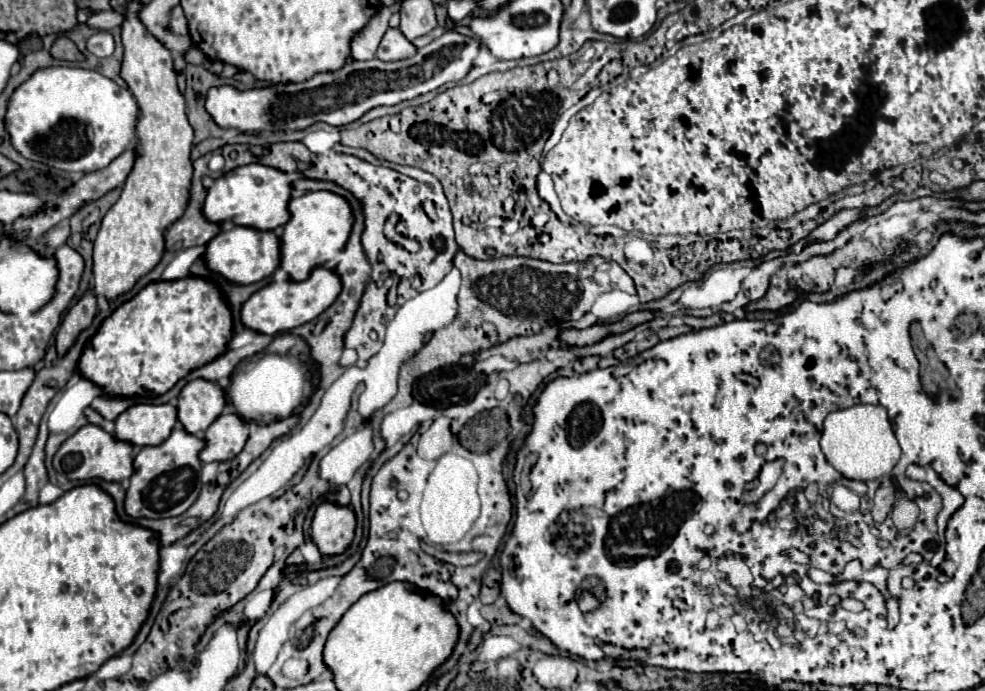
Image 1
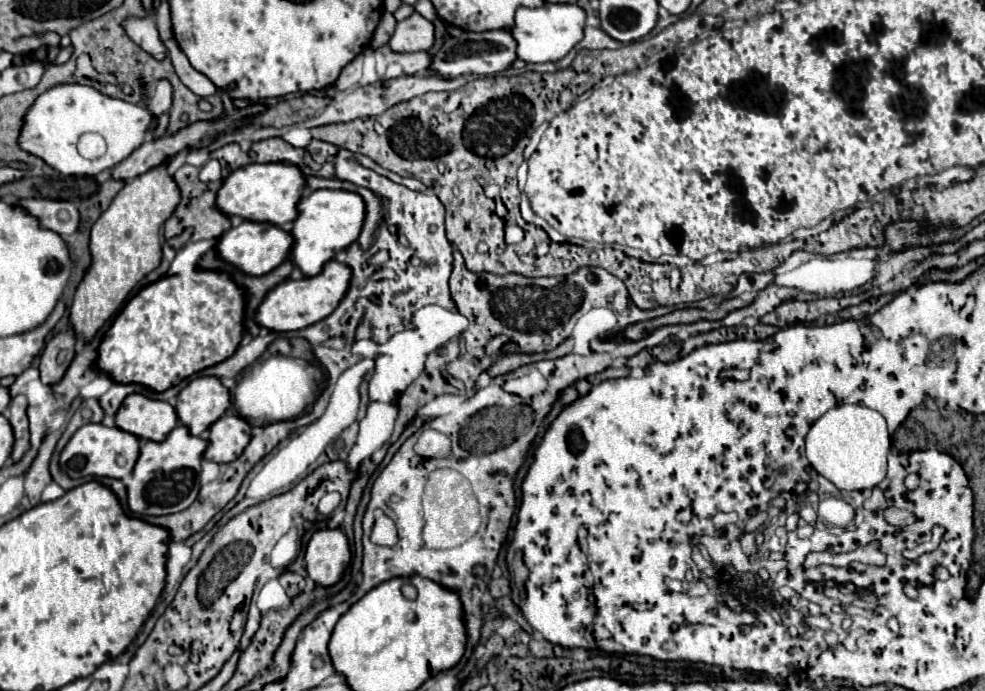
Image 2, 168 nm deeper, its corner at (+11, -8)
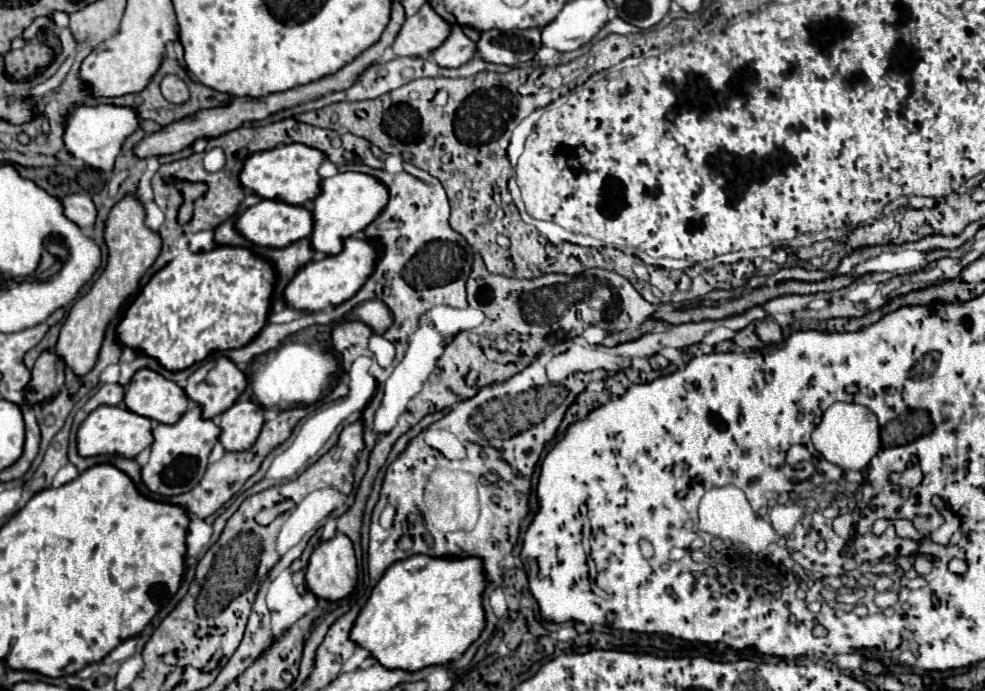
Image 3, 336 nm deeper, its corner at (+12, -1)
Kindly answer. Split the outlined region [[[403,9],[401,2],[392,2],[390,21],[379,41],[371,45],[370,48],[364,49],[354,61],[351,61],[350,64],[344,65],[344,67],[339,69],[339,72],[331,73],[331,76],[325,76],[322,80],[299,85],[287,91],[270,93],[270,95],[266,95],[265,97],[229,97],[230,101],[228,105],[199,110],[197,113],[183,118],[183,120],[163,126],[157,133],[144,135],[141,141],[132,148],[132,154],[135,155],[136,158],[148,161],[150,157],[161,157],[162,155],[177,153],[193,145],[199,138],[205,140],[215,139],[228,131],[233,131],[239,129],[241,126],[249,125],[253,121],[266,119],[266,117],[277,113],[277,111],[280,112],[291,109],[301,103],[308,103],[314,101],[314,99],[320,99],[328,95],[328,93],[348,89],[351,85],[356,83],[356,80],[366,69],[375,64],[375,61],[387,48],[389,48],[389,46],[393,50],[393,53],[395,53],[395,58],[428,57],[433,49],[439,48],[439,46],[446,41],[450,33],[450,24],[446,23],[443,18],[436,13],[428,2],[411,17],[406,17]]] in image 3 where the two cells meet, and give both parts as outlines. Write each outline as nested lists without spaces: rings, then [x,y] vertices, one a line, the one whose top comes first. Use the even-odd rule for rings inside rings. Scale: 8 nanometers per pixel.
[[[394,1],[391,4],[390,21],[387,28],[383,31],[379,41],[371,45],[370,48],[364,49],[354,61],[344,65],[339,72],[331,73],[331,76],[325,76],[322,80],[312,81],[309,84],[299,85],[287,91],[270,93],[265,97],[229,97],[228,105],[215,106],[213,108],[202,109],[183,118],[183,120],[175,121],[170,125],[163,126],[157,133],[144,135],[135,147],[132,148],[132,154],[136,158],[146,160],[150,157],[161,157],[162,155],[170,155],[177,153],[190,145],[193,145],[199,138],[205,140],[215,139],[228,131],[239,129],[241,126],[249,125],[253,121],[261,121],[266,119],[277,111],[291,109],[301,103],[308,103],[314,99],[320,99],[328,93],[342,91],[351,87],[356,83],[356,80],[363,74],[366,69],[375,64],[375,61],[383,54],[383,52],[395,42],[399,30],[406,19],[406,14],[403,10],[401,2]]]
[[[426,2],[413,16],[406,17],[390,47],[395,58],[426,58],[433,49],[439,48],[446,41],[449,33],[450,24]]]

